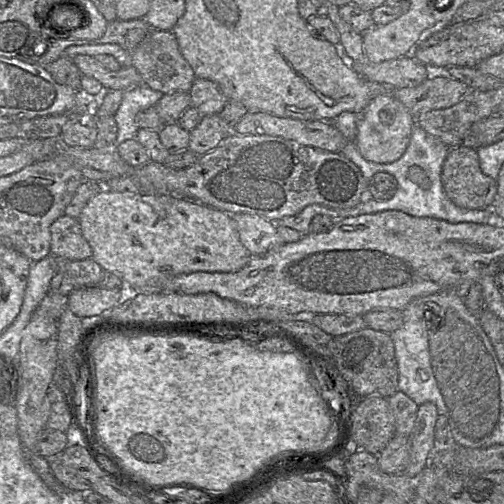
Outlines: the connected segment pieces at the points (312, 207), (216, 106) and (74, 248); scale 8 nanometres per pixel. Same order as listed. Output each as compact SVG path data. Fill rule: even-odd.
M342 112L332 120L332 124L347 140L347 143L340 150L340 152L360 169L361 173L367 180L371 179L376 173L380 172L392 175L398 184L397 191L393 197L387 201L378 202L372 199L369 196L368 190L366 190L362 195L361 201L353 207L338 209L326 207L321 204L310 204L295 215L284 217L273 222L275 225L289 227L301 233L308 233L310 232L309 228L313 217L318 214L329 216L331 219L333 219L333 221L339 221L347 217L373 214L386 210L398 210L413 217L430 217L444 220L449 223L487 224L487 221L489 220L493 211L492 208L477 210L463 209L456 206L447 197L441 183L443 163L450 150L447 145L445 145L436 137L428 134L421 127L415 124L412 129L409 145L404 154L398 160L388 164L371 162L362 157L357 147L353 143L357 133L358 117L359 114L354 112ZM409 168L410 174L408 174L408 179L406 179L405 172Z
M202 78L194 80L189 95L189 107L197 109L202 116L219 114L228 101L216 83Z
M60 216L50 226L51 255L55 258L85 260L92 257L92 248L84 238L78 219Z

